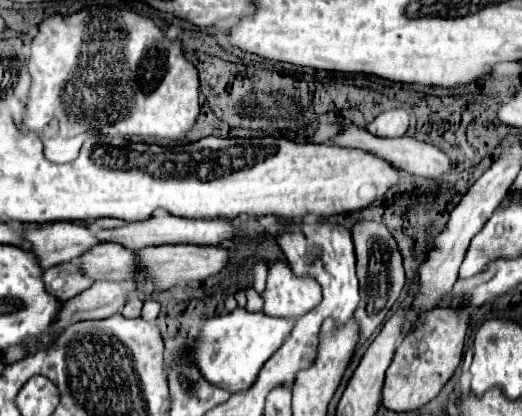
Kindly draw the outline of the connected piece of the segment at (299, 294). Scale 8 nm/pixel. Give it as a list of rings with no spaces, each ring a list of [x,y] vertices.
[[[277,261],[269,269],[267,289],[263,293],[263,313],[269,317],[299,319],[321,303],[321,287],[315,279],[299,279],[289,265]]]

